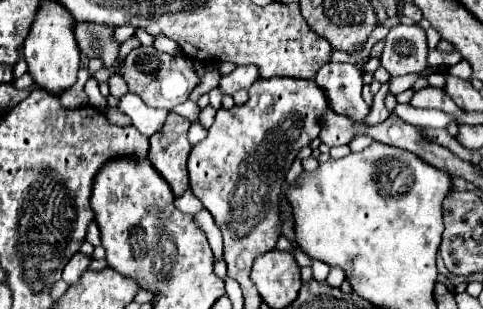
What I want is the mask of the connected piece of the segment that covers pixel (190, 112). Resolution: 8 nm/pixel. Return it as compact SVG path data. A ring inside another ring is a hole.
M187 100L187 102L179 104L179 106L175 106L175 108L173 108L173 112L175 112L175 114L179 114L179 116L189 118L191 122L197 122L197 116L199 116L199 106L197 106L195 102Z

